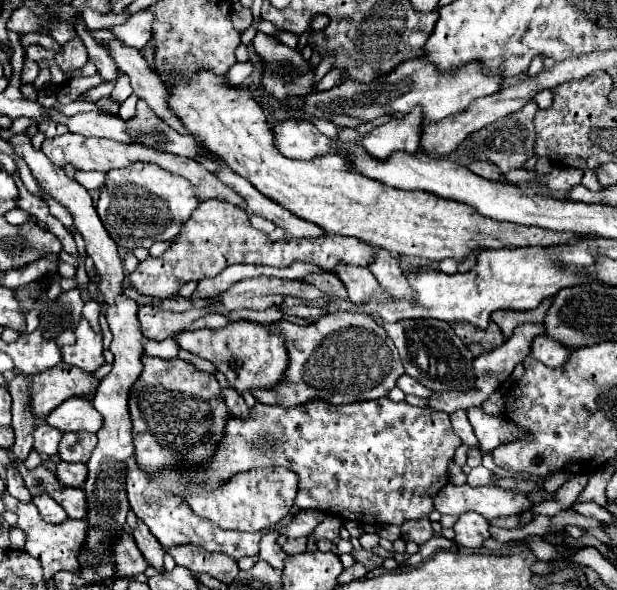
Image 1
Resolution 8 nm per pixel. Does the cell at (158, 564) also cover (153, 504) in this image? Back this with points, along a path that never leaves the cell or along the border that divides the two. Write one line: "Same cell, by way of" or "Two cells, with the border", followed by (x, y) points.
Two cells, with the border (138, 520), (143, 521), (150, 528), (152, 535), (167, 550)

